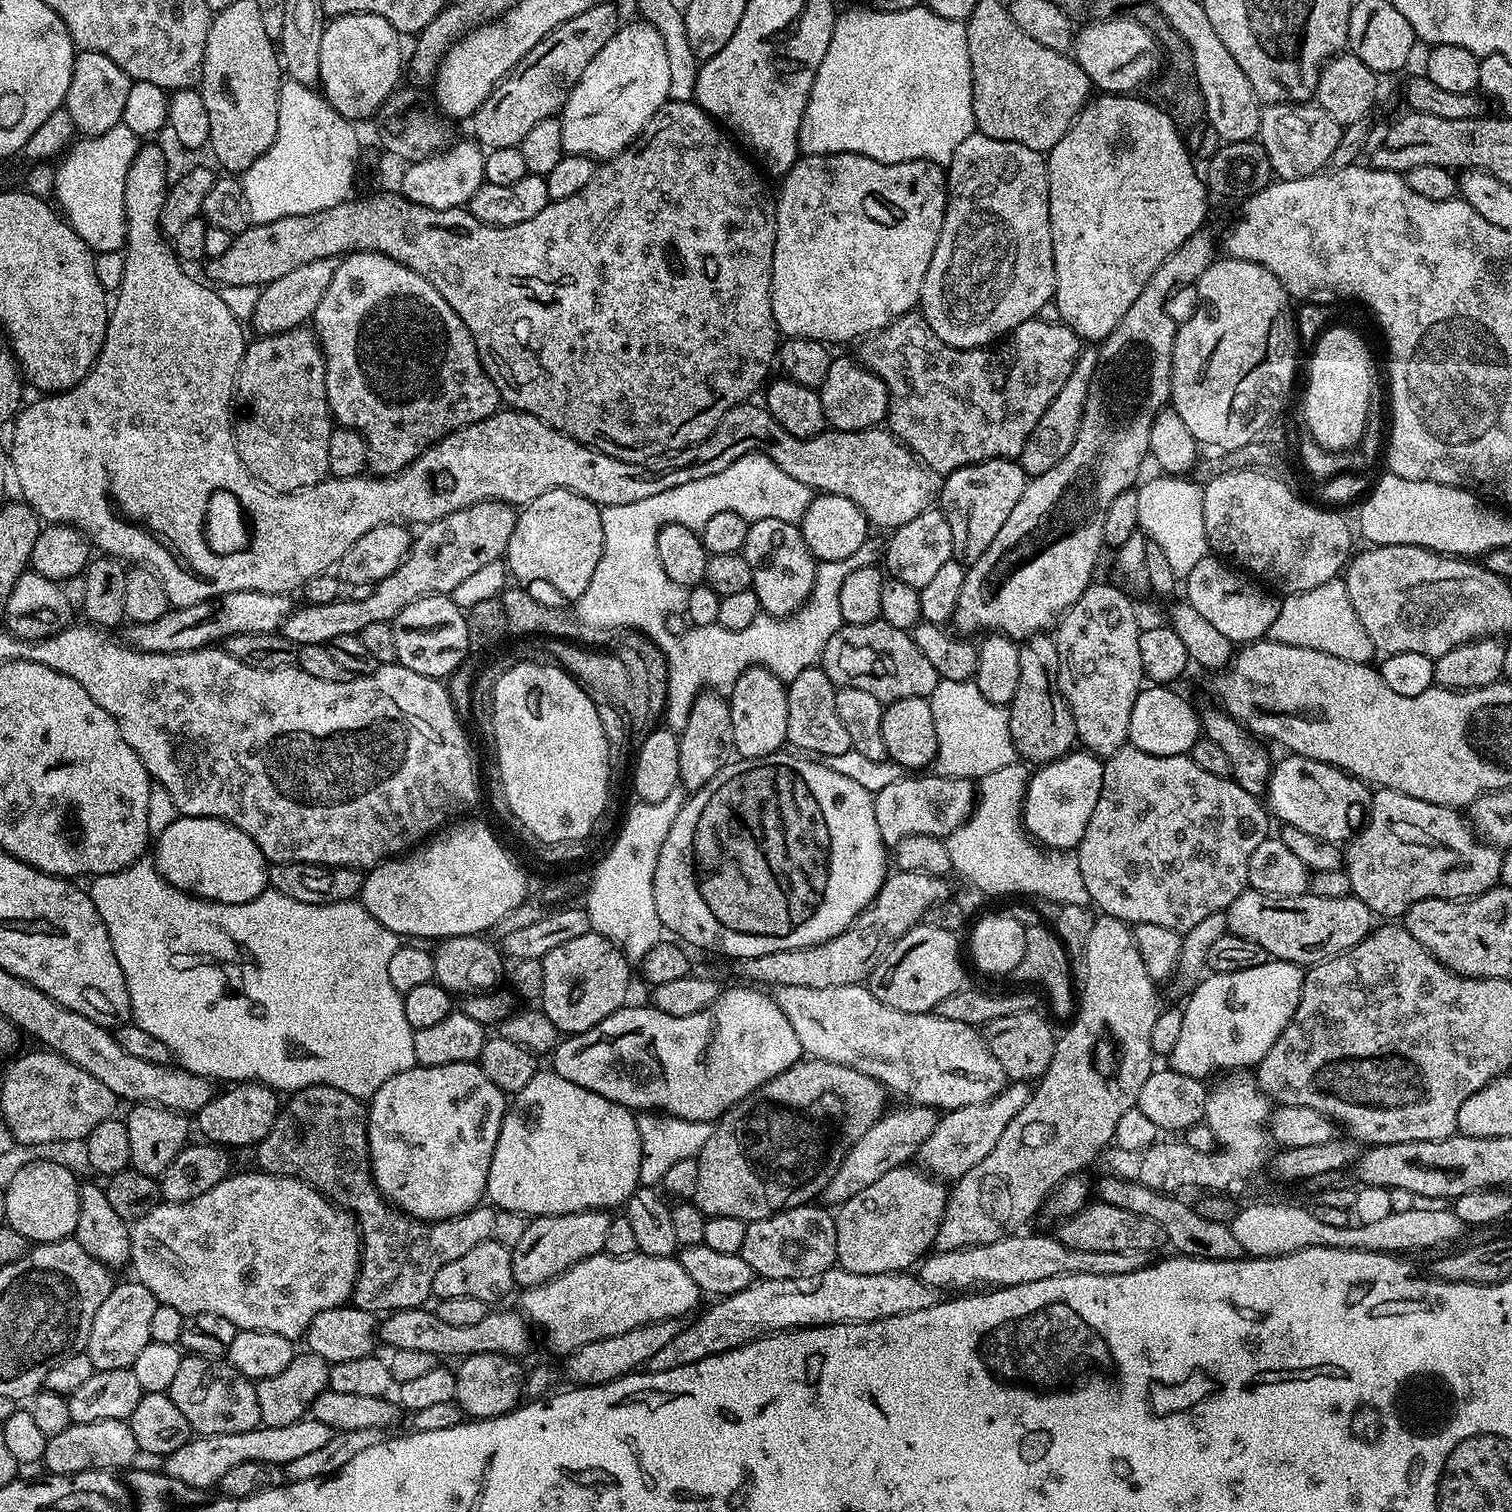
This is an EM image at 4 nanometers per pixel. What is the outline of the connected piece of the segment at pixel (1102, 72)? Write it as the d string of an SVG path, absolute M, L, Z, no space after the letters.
M1117 14L1110 20L1085 24L1074 36L1076 64L1082 66L1093 89L1104 94L1135 93L1139 84L1146 83L1148 79L1151 81L1162 68L1162 49L1157 44L1155 35L1145 25L1144 29L1138 21L1127 20L1126 17L1127 15Z

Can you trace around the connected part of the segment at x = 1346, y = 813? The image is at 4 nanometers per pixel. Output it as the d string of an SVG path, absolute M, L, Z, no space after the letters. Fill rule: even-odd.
M1285 755L1285 760L1275 765L1266 789L1266 807L1280 824L1298 826L1314 838L1347 842L1354 835L1352 828L1352 803L1361 785L1347 772L1332 764L1323 764L1305 756Z

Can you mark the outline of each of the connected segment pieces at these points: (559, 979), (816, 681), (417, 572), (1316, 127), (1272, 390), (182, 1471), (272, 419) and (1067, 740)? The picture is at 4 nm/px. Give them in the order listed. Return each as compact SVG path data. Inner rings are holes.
M590 931L555 947L540 960L540 965L542 994L539 1003L546 1018L556 1027L557 1033L585 1032L598 1026L602 1018L610 1018L610 1014L625 1007L628 979L632 976L628 969L630 961L619 948L597 932Z
M823 667L804 668L793 675L788 685L788 713L786 726L788 727L787 743L801 748L801 753L811 754L813 757L846 754L852 747L850 734L846 734L846 726L838 719L838 710L834 706L836 685L824 673Z
M483 500L474 506L454 510L454 514L446 514L446 518L438 518L432 524L425 524L415 533L398 570L371 585L369 596L361 600L341 598L329 604L305 603L304 608L293 607L279 632L298 646L328 645L342 634L357 635L374 622L395 620L406 606L410 606L410 602L418 602L418 598L455 593L455 588L462 587L471 576L479 577L486 566L497 563L507 553L517 515L517 509L511 504L504 504L501 500Z
M1293 102L1291 104L1270 104L1260 113L1260 134L1258 143L1266 150L1266 158L1270 158L1270 166L1273 173L1279 179L1293 180L1294 178L1306 178L1315 176L1328 168L1328 160L1334 154L1338 146L1338 138L1342 131L1342 125L1334 122L1326 110L1322 110L1315 102Z
M1213 259L1212 265L1196 280L1194 291L1200 305L1185 324L1177 327L1170 404L1197 442L1219 450L1231 450L1246 446L1246 442L1273 423L1275 416L1272 415L1283 406L1296 376L1298 337L1293 301L1270 270L1245 260L1220 259Z
M305 1418L294 1422L290 1426L263 1426L254 1430L246 1430L246 1434L218 1434L217 1436L200 1436L189 1440L186 1446L182 1446L173 1456L167 1457L163 1461L163 1471L168 1475L178 1478L182 1482L186 1482L186 1486L194 1486L195 1488L215 1489L220 1483L222 1474L226 1474L226 1470L231 1470L234 1466L239 1466L242 1462L262 1462L263 1464L285 1465L295 1462L297 1458L302 1458L306 1454L310 1454L314 1450L319 1450L321 1446L326 1446L326 1442L330 1442L334 1429L326 1426L322 1422L311 1418Z
M301 326L288 329L282 333L274 333L270 336L261 335L256 341L249 343L244 350L244 357L240 363L240 373L236 375L235 399L238 401L238 415L234 420L234 451L236 457L243 462L248 475L254 477L265 489L281 494L291 494L302 488L313 488L321 480L328 476L328 449L330 434L334 427L331 412L328 411L328 399L326 398L326 366L324 365L324 351L320 348L315 331L311 327Z
M1051 635L1029 636L1020 644L1018 690L1014 690L1014 698L1007 709L1010 738L1021 761L1032 766L1043 766L1051 760L1067 756L1077 747L1074 718L1058 686L1058 646Z

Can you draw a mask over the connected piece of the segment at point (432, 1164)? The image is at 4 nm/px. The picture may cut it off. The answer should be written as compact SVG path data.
M479 1063L417 1066L402 1074L394 1074L394 1078L378 1086L366 1111L372 1177L389 1204L417 1220L445 1220L470 1211L485 1199L490 1162L506 1111L506 1093L486 1078Z

